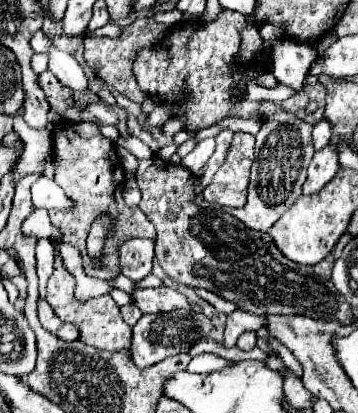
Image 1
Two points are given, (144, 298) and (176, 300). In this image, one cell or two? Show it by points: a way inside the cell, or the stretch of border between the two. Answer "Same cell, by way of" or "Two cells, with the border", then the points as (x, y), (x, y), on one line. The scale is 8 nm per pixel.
Same cell, by way of (160, 298)

